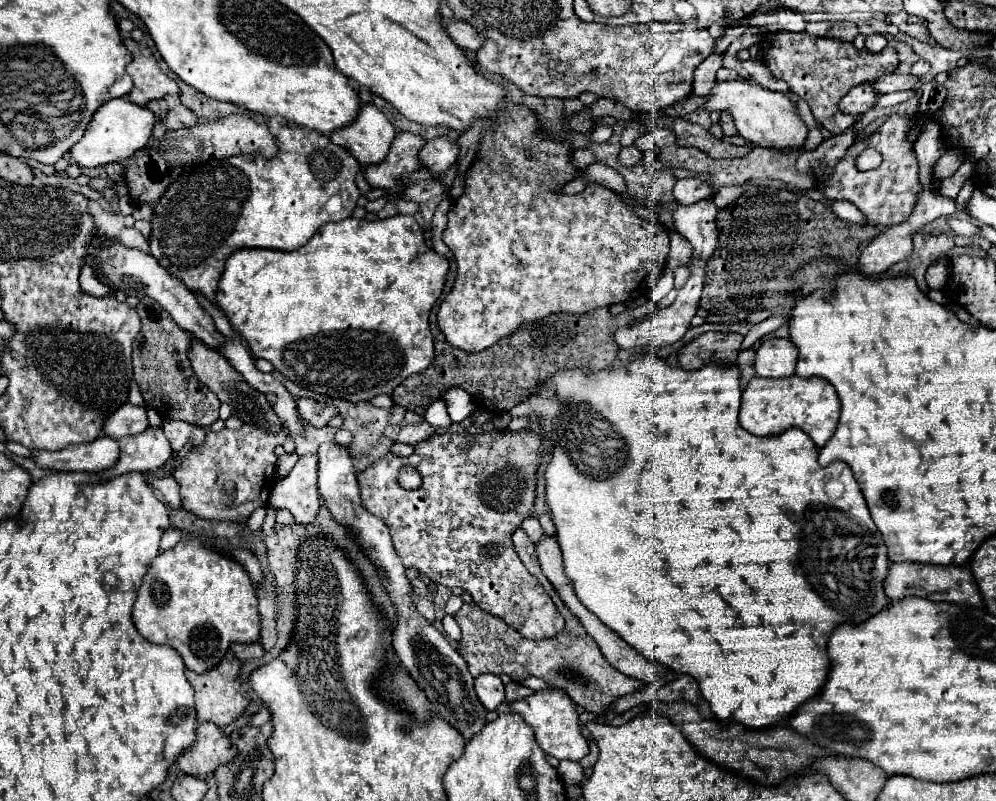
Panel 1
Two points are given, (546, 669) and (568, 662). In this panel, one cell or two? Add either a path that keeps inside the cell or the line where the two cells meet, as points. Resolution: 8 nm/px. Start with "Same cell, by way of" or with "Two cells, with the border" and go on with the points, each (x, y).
Same cell, by way of (545, 667)

